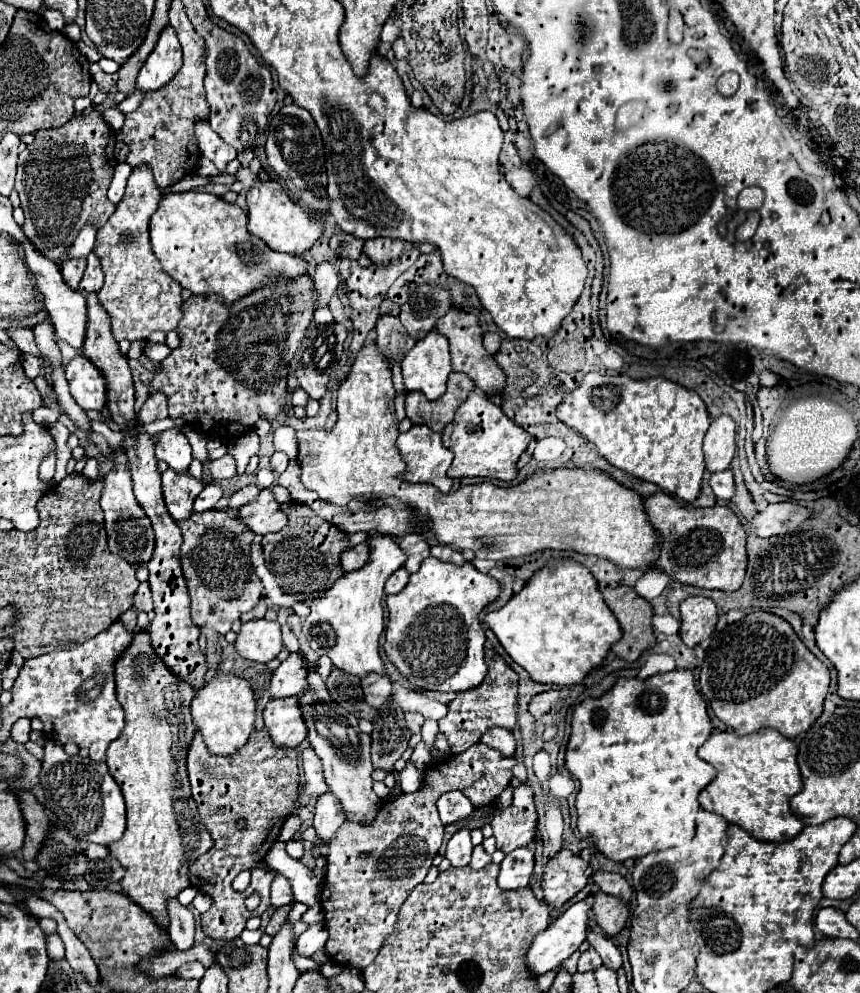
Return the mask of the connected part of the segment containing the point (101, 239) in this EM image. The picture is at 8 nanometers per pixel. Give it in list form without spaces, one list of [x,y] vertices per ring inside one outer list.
[[[139,165],[139,169],[131,171],[131,177],[127,181],[127,191],[125,191],[121,203],[117,205],[115,213],[97,231],[95,253],[101,259],[103,273],[105,273],[105,283],[97,295],[99,295],[99,303],[105,307],[105,311],[111,317],[111,329],[113,329],[113,335],[117,341],[147,339],[147,335],[153,331],[167,333],[167,331],[175,329],[181,319],[181,303],[183,303],[181,301],[181,285],[163,271],[163,267],[159,265],[155,253],[151,249],[151,243],[149,243],[149,219],[155,213],[155,209],[159,207],[161,197],[163,197],[163,191],[155,185],[149,165]]]

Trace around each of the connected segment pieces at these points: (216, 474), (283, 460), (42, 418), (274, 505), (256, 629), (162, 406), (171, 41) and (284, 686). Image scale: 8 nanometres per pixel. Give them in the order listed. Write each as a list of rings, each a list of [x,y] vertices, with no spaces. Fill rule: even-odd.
[[[229,453],[223,455],[221,459],[215,459],[215,461],[205,461],[203,463],[203,471],[211,477],[211,479],[229,479],[233,477],[237,471],[237,465],[235,465],[235,457],[231,457]]]
[[[275,451],[275,453],[271,455],[271,469],[273,469],[275,475],[281,475],[281,473],[287,469],[287,463],[289,463],[289,459],[287,459],[285,453]]]
[[[39,407],[33,411],[33,421],[39,423],[39,425],[53,425],[57,421],[57,417],[61,415],[61,411],[53,411],[53,409],[47,409],[47,407]]]
[[[263,489],[253,501],[243,505],[239,511],[241,521],[257,535],[267,535],[281,531],[287,525],[285,513],[279,509],[279,503],[273,499],[271,489]]]
[[[265,619],[243,623],[241,633],[235,641],[235,649],[241,653],[241,657],[257,663],[267,663],[275,659],[283,649],[281,625],[277,621],[269,623]]]
[[[157,391],[157,393],[149,395],[145,405],[137,413],[137,423],[147,425],[147,423],[153,423],[157,419],[165,419],[165,417],[167,417],[167,397]]]
[[[167,25],[161,31],[155,49],[151,51],[151,55],[147,57],[147,61],[143,63],[137,75],[137,89],[155,91],[163,87],[175,77],[181,65],[183,65],[183,53],[181,53],[179,39],[175,37],[175,29]]]
[[[291,653],[283,663],[273,671],[269,681],[269,697],[291,697],[297,693],[303,693],[307,689],[307,669],[303,659],[297,653]]]

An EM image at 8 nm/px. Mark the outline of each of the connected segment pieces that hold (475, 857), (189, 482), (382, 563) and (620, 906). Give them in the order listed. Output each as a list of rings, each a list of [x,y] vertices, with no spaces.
[[[477,845],[477,847],[473,849],[473,855],[471,855],[471,863],[469,863],[469,867],[471,867],[471,869],[483,869],[487,863],[491,863],[491,857],[483,851],[481,845]]]
[[[171,469],[163,473],[163,497],[175,521],[187,521],[191,517],[193,501],[203,487],[205,483],[193,479],[189,473],[175,473]]]
[[[371,537],[371,559],[363,569],[345,573],[339,581],[333,583],[329,591],[311,601],[311,613],[303,623],[303,635],[307,637],[313,651],[327,655],[337,669],[343,669],[351,675],[365,677],[369,673],[385,675],[383,659],[379,657],[379,637],[383,633],[385,615],[383,615],[383,587],[387,577],[403,567],[405,555],[399,545],[389,537]]]
[[[597,891],[595,903],[593,903],[593,915],[601,931],[609,937],[615,937],[621,933],[621,929],[629,919],[629,907],[619,897]]]

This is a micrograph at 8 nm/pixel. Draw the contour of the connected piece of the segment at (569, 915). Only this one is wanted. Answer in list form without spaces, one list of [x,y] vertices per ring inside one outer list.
[[[587,899],[573,903],[567,911],[563,911],[543,933],[539,933],[527,953],[527,965],[531,969],[533,975],[541,975],[547,973],[551,969],[557,969],[573,951],[579,949],[579,945],[585,941],[587,937],[587,929],[589,929],[589,911],[591,905]]]

